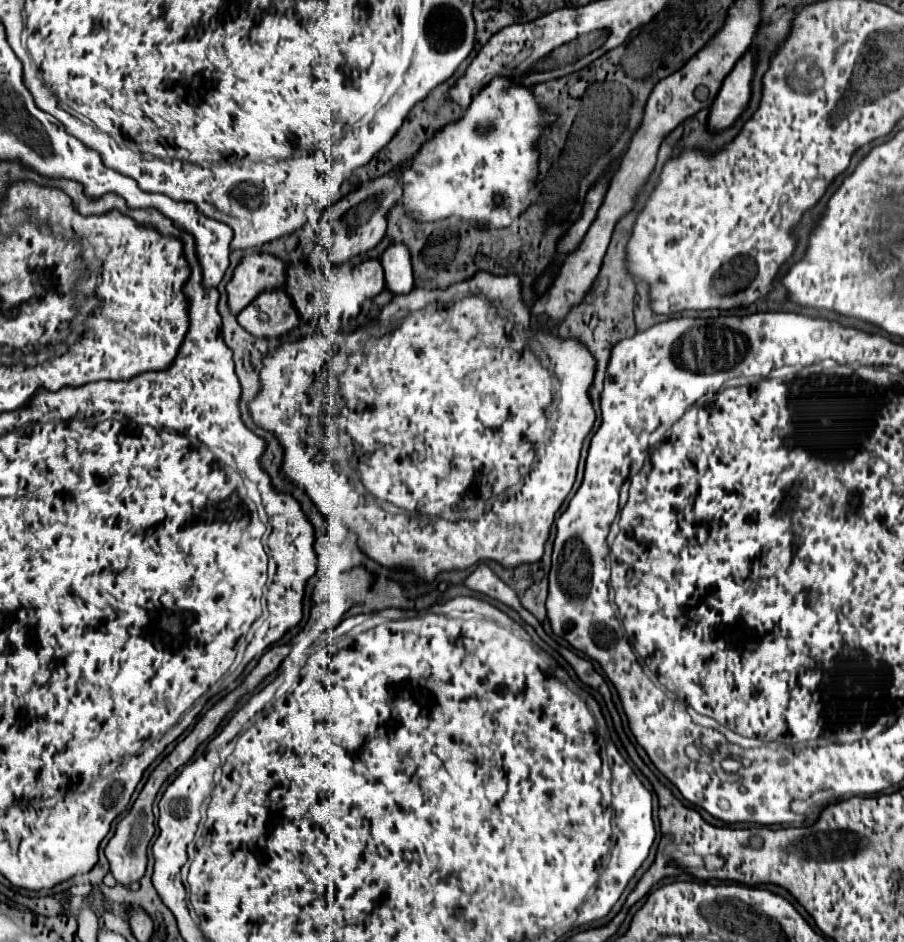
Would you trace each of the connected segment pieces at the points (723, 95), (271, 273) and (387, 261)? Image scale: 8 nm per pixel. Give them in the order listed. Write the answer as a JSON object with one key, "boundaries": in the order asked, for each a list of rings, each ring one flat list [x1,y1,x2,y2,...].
{"boundaries":[[[749,50,725,78,709,114,709,128,723,130,729,128,735,118,747,108,751,96,751,76,753,76,753,52]],[[249,252,243,256,227,284,229,308,239,314,261,290,279,288,285,284,285,264,267,252]],[[393,242,381,254,381,266,385,270,385,284,393,294,409,294,413,288,411,256,405,244]]]}

